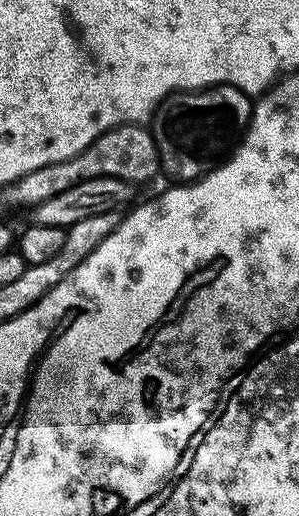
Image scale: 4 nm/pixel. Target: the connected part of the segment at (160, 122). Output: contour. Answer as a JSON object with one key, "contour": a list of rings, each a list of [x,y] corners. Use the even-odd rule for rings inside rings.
{"contour":[[[211,85],[208,89],[175,91],[154,110],[152,132],[158,148],[158,159],[163,174],[167,173],[178,183],[189,183],[210,172],[227,155],[238,148],[240,138],[250,124],[252,101],[246,92],[235,85]]]}

